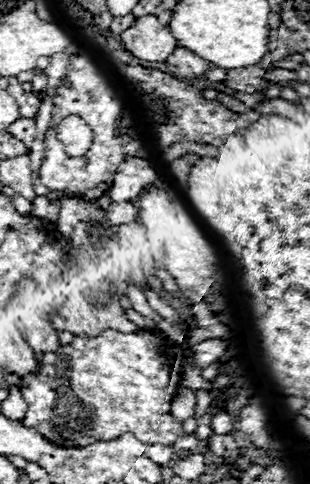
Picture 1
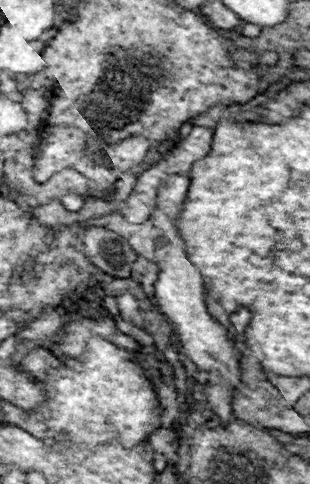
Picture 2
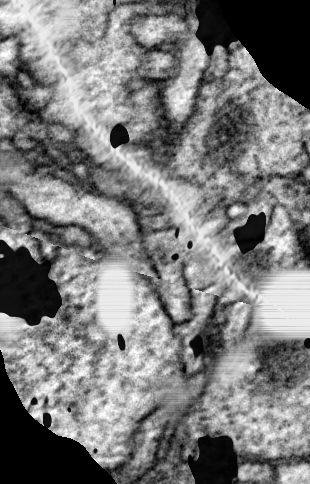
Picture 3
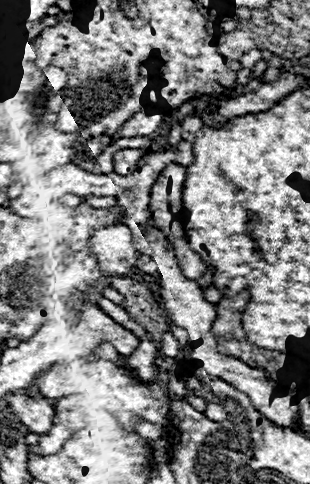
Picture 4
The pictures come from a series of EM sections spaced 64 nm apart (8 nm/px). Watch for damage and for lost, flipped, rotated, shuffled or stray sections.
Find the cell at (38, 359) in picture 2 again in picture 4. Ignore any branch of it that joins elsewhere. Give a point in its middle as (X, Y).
(58, 383)

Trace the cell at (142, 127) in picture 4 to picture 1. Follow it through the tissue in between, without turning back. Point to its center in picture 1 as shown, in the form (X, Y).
(133, 177)

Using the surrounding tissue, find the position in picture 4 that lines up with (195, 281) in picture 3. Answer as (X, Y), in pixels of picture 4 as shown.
(127, 158)

